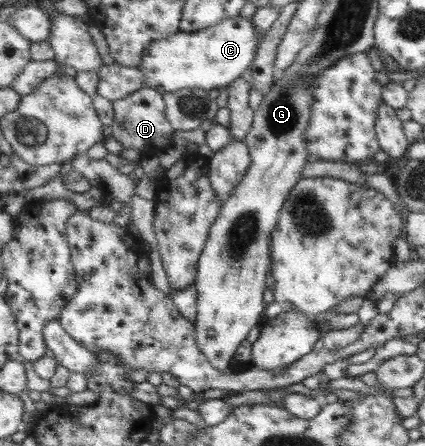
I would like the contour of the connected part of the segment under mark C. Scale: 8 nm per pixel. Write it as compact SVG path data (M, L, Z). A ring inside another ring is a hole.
M253 16L229 17L219 24L195 33L179 31L161 41L155 41L146 52L143 53L143 62L140 69L143 71L144 86L154 88L161 94L177 92L182 88L202 88L203 90L222 90L238 78L244 77L253 67L259 44L263 40L262 34L258 32L258 26L254 25Z

